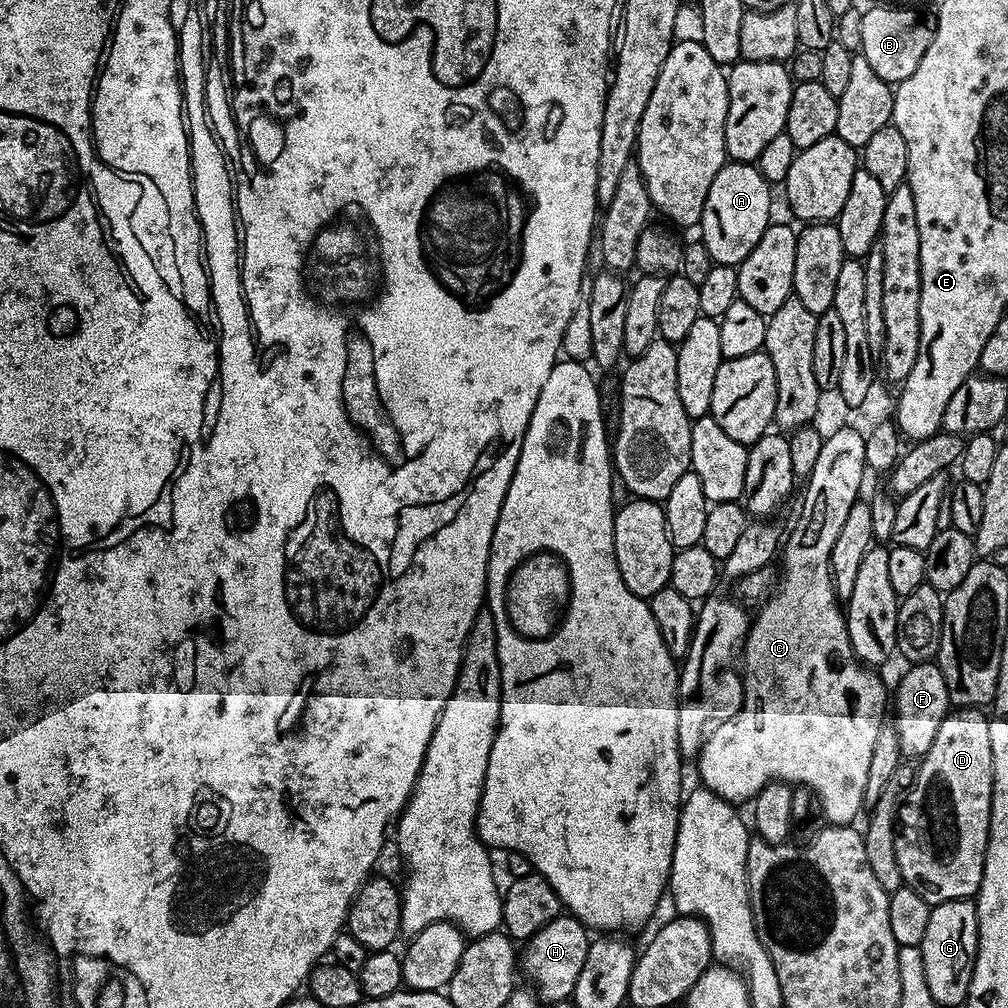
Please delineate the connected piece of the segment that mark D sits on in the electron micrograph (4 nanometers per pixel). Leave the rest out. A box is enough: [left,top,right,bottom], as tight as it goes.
[898,708,992,905]

